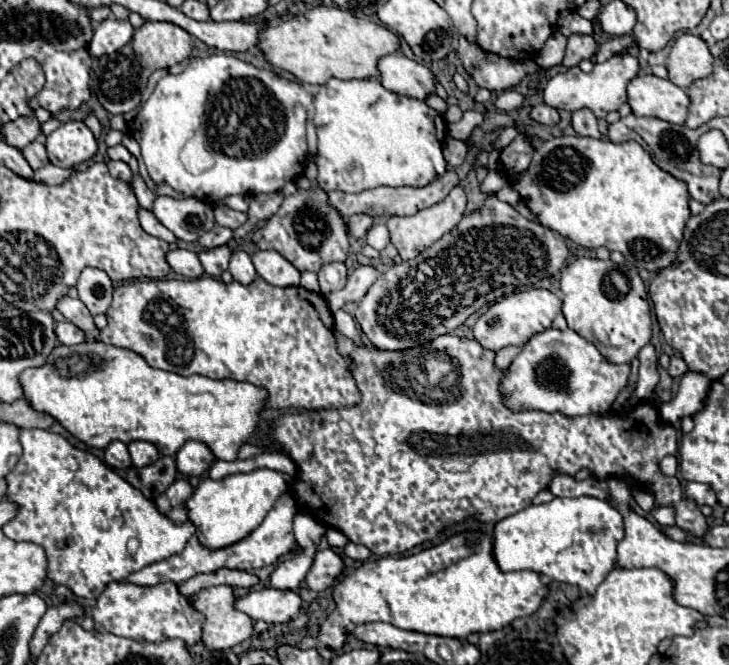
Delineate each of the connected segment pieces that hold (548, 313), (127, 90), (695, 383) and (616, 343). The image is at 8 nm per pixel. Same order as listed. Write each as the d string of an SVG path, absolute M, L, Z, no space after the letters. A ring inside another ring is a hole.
M529 289L529 291L521 291L521 293L513 293L509 297L505 297L503 301L493 303L475 323L473 333L475 339L481 343L483 349L491 349L491 351L499 351L507 345L523 345L527 343L535 333L541 333L545 329L551 327L553 319L561 313L561 299L547 291L547 289Z
M145 21L133 35L133 39L117 53L113 61L105 65L105 71L95 89L101 105L113 115L125 115L141 103L141 93L147 85L147 77L161 67L173 67L175 63L187 61L193 51L193 35L173 23Z
M687 371L681 377L679 393L671 401L663 403L657 409L657 413L661 415L661 421L669 423L669 425L677 425L681 421L681 417L695 415L703 407L709 385L711 385L711 379L707 379L705 375L695 373L695 371Z
M579 257L561 271L563 315L567 325L591 341L611 363L631 363L651 341L651 307L647 289L635 267Z

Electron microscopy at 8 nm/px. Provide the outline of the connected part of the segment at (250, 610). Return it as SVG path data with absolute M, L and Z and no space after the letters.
M261 589L235 601L235 609L247 613L251 619L263 619L265 623L287 623L303 607L303 599L295 591Z

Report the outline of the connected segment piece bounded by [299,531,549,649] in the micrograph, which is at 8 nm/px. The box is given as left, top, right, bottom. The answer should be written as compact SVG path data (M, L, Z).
M463 531L447 537L443 543L423 549L407 557L373 557L367 559L353 575L345 577L335 589L333 599L337 603L335 611L327 617L315 637L305 637L301 649L321 649L321 647L341 647L345 635L357 625L369 621L389 621L391 625L407 631L457 637L465 639L471 633L487 633L507 627L513 619L533 615L541 601L549 595L549 587L541 583L541 575L535 571L501 571L491 557L491 533L483 531Z

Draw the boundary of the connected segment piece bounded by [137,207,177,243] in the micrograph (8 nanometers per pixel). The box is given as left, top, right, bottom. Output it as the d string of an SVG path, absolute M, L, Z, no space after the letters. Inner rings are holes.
M139 207L137 215L139 215L139 223L141 223L141 227L143 227L149 235L159 237L159 239L163 239L163 241L167 241L167 243L175 243L175 241L177 241L177 237L175 237L165 225L161 225L159 219L157 219L149 209Z

